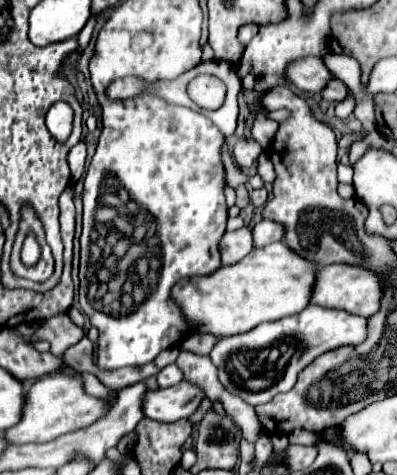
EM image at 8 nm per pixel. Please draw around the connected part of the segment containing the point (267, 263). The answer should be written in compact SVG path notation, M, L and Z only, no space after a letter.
M274 242L262 250L252 250L242 262L232 266L222 266L210 276L204 278L190 278L178 286L174 286L174 300L184 310L186 320L196 332L212 332L220 338L234 336L252 330L262 322L274 322L286 316L294 316L302 312L310 304L310 288L314 286L314 274L318 272L316 262L306 262L298 258L294 250L290 250L284 242Z

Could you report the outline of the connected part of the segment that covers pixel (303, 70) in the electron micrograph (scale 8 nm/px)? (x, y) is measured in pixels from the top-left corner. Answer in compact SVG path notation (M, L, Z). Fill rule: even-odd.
M308 56L290 64L286 70L286 76L292 84L296 84L304 92L322 92L322 88L326 88L326 82L336 78L326 68L322 58L314 58L314 56Z

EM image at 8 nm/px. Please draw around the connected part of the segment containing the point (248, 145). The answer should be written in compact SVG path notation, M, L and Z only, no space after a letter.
M240 138L232 148L232 154L240 168L250 168L262 152L264 152L264 148L258 146L258 142L254 142L254 138Z

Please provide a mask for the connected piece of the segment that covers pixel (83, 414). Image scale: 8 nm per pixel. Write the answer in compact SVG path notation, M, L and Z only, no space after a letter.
M62 372L48 374L40 380L36 380L34 386L28 390L24 416L22 416L20 424L6 430L4 436L10 440L10 444L48 442L66 432L74 432L74 430L94 424L98 418L108 414L110 406L112 406L112 402L108 398L96 398L84 390L84 382L82 382L80 374L74 374L74 376L62 374Z

